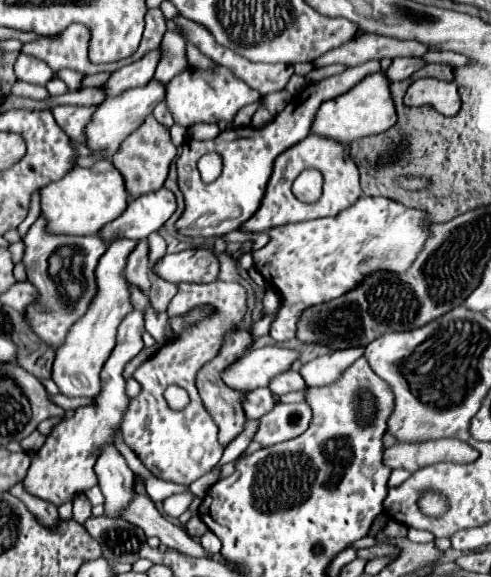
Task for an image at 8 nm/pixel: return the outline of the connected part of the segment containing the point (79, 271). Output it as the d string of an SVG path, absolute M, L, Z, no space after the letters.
M42 217L36 219L36 223L28 229L22 241L24 241L22 265L26 267L28 281L36 287L36 299L22 311L22 315L44 345L58 349L66 339L66 333L70 331L74 321L78 321L86 313L90 301L98 293L94 269L108 245L96 235L90 237L48 235L44 231Z

